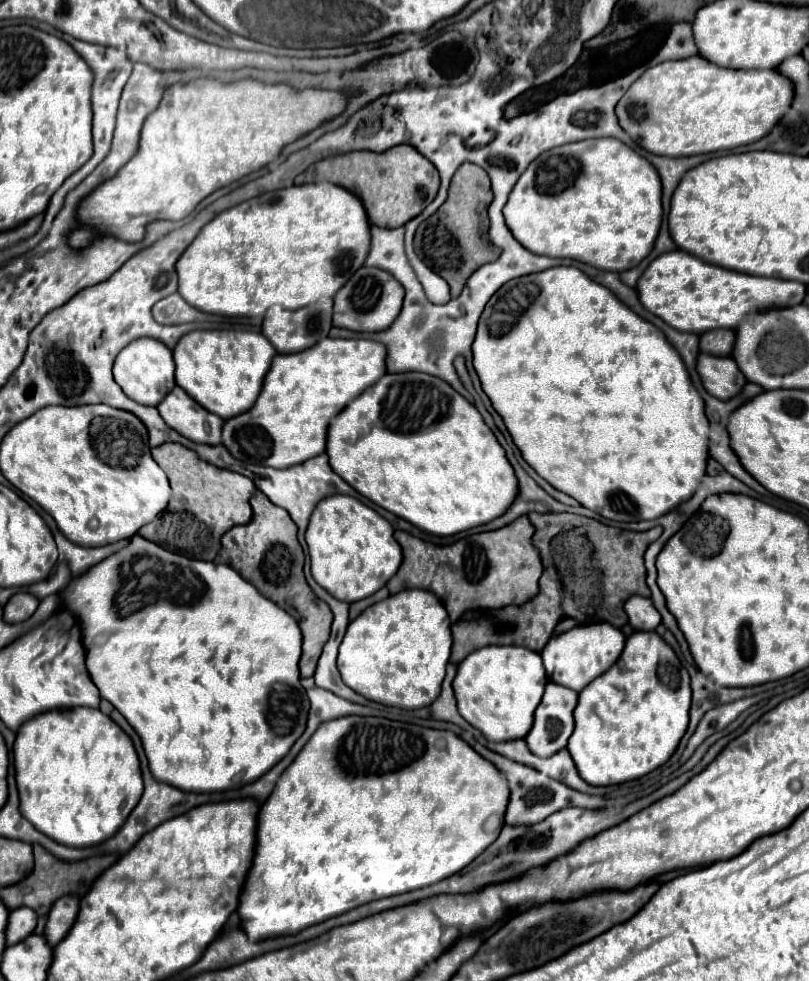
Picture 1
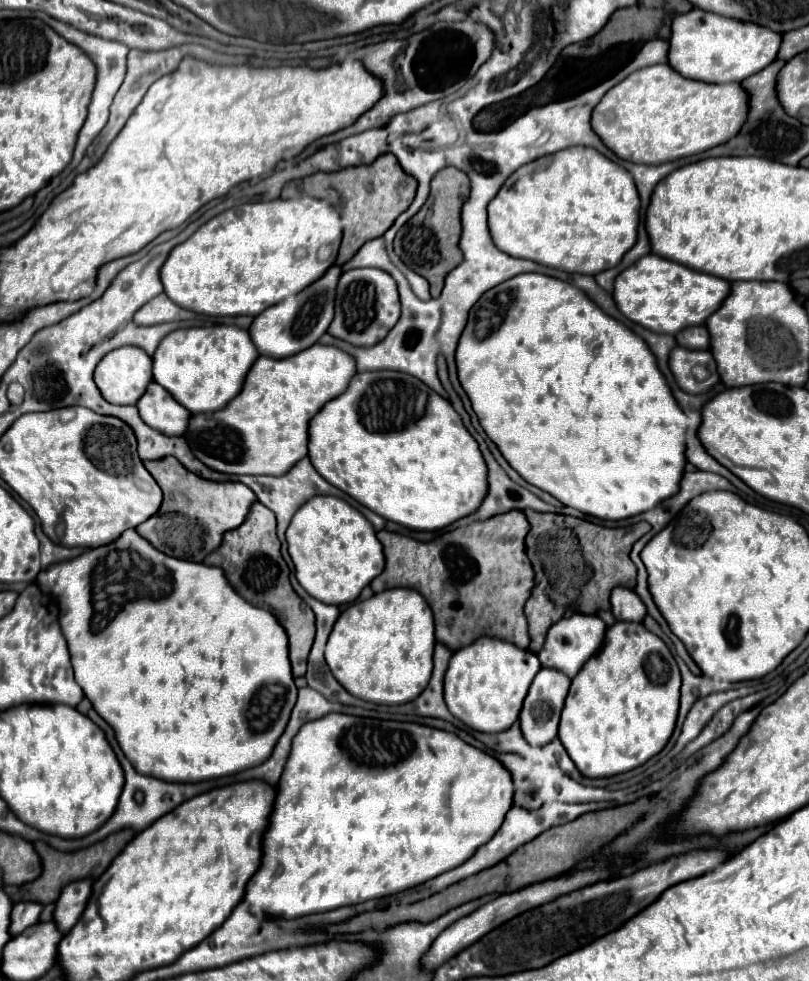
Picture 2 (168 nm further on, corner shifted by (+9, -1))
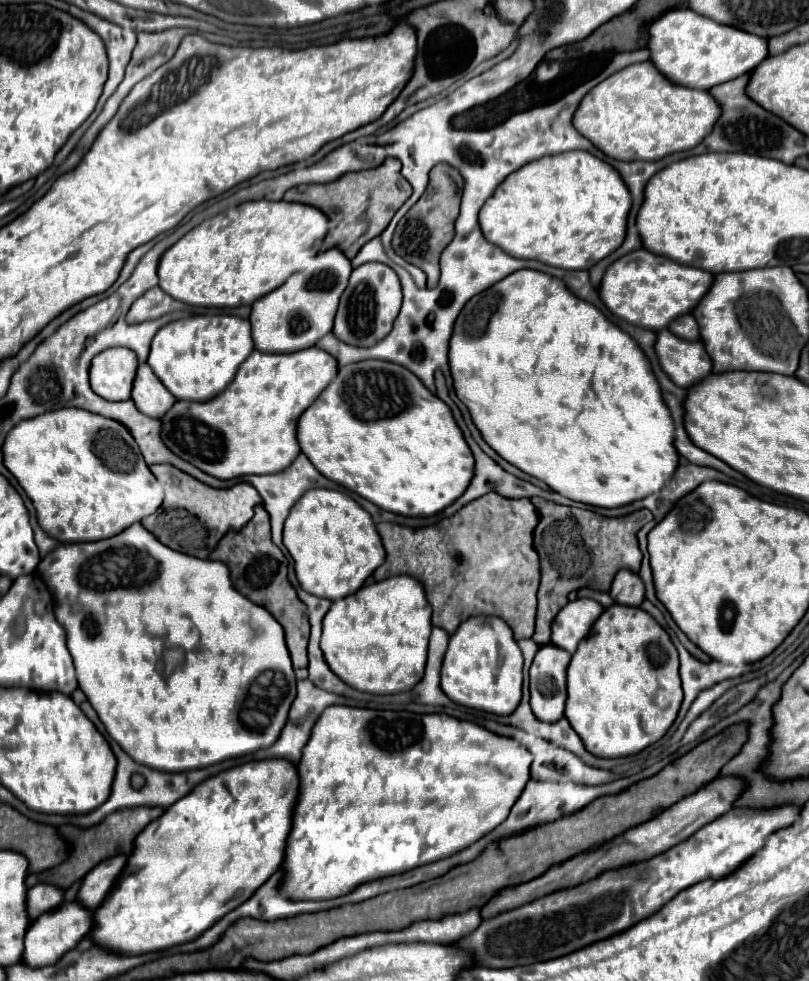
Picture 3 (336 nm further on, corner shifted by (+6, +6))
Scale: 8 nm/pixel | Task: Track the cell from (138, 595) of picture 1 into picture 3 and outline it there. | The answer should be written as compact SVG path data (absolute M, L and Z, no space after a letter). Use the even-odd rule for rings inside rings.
M134 523L126 531L110 539L102 539L94 543L58 545L50 555L46 555L38 563L38 575L42 577L42 581L46 583L48 591L56 601L54 615L56 615L56 621L66 631L68 651L74 659L78 687L82 683L82 691L88 697L90 705L96 709L106 731L134 761L160 771L178 773L178 771L202 769L202 767L220 763L224 759L250 755L258 749L270 747L278 739L284 725L272 725L272 719L278 713L280 701L284 701L286 695L288 695L288 709L296 697L296 679L294 679L294 669L284 643L284 631L282 631L282 625L264 607L254 605L230 585L230 573L224 563L208 561L208 559L204 561L204 559L196 559L196 557L188 557L178 551L172 551L170 547L158 543L158 539L154 539L154 535L150 535L150 531L146 531L140 523ZM170 651L180 651L182 661L168 663L166 657Z

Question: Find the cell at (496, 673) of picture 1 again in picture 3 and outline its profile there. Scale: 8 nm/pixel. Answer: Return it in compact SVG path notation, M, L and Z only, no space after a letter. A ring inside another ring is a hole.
M494 615L468 617L450 635L440 669L440 687L456 703L510 715L522 697L522 651L504 619Z

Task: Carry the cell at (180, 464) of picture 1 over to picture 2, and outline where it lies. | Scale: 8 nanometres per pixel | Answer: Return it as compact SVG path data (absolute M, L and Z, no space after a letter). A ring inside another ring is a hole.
M175 456L145 462L145 468L163 490L163 504L155 516L139 524L135 530L157 550L173 558L203 562L203 558L215 550L215 532L223 536L227 530L239 528L249 512L249 506L257 500L255 494L241 482L203 480L201 476L183 470L185 466Z

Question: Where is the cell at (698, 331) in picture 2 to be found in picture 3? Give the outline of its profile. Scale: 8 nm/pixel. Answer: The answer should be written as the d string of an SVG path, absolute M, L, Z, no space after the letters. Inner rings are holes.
M686 313L686 315L680 315L678 319L674 319L674 323L668 325L668 329L678 335L680 339L686 339L686 341L698 341L700 339L700 331L698 331L698 323L696 319Z

